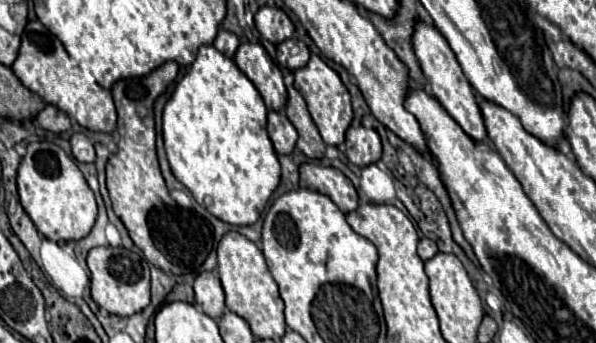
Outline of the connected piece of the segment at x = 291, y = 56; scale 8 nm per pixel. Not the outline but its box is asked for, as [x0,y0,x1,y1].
[276,38,310,70]

